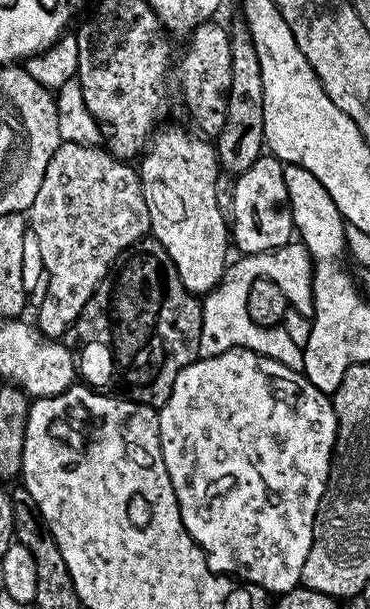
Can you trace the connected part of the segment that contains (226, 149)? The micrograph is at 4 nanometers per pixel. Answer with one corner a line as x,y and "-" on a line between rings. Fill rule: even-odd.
236,16
227,27
230,40
230,92
226,104
226,124
215,135
214,145
219,165
229,174
239,176
265,153
264,141
264,89
262,88
262,64
258,64
258,52
254,52
252,37
246,20

